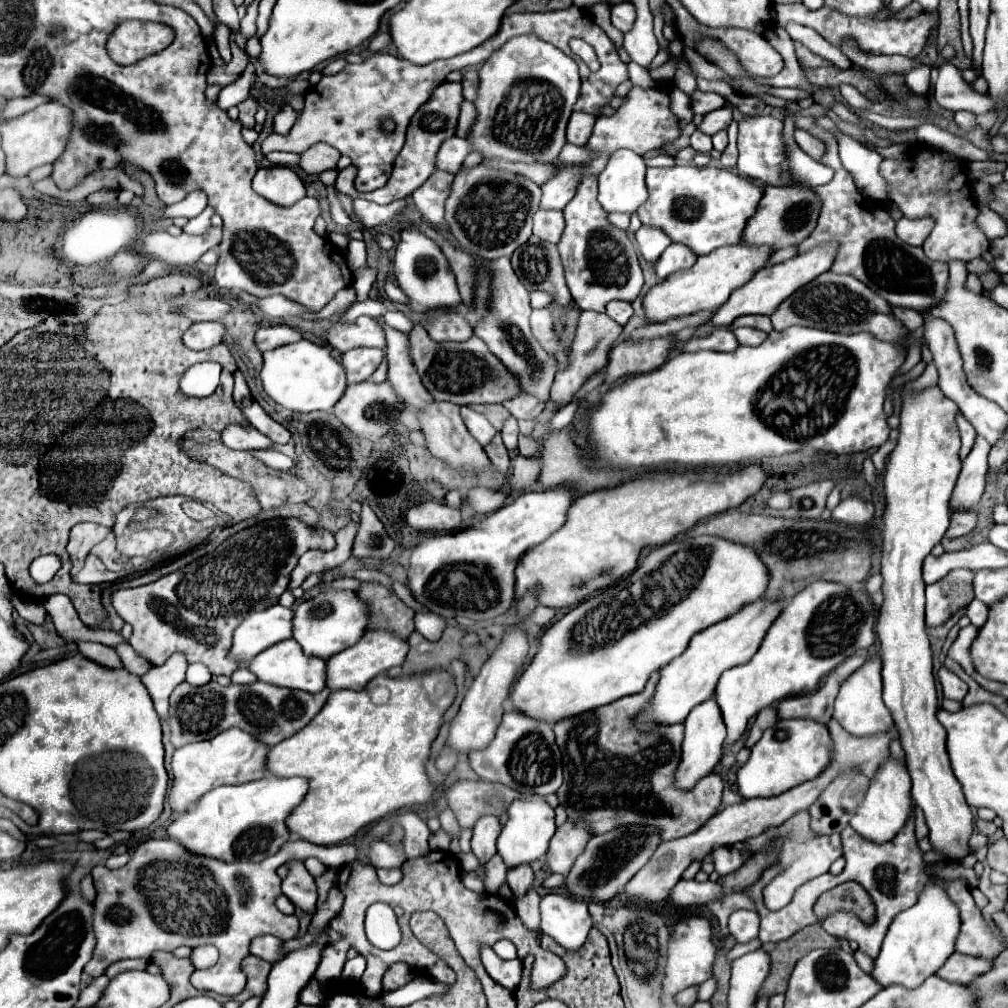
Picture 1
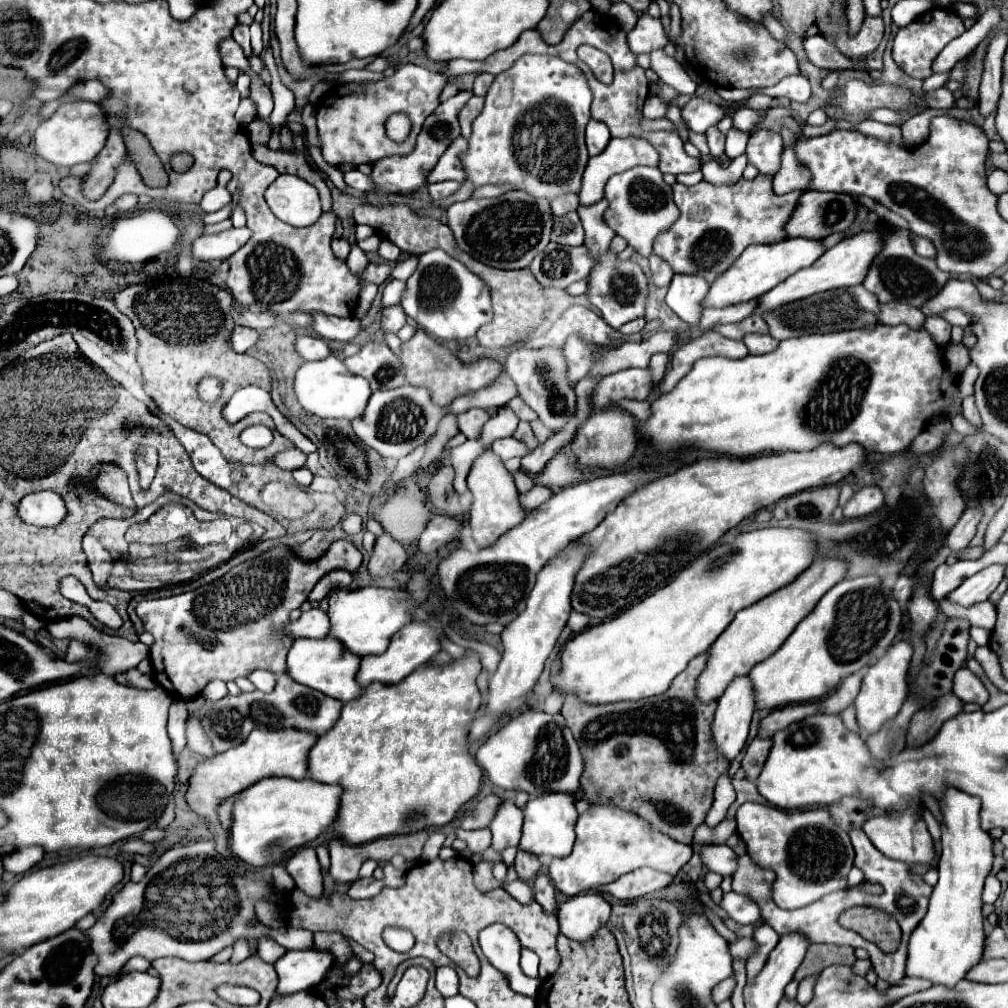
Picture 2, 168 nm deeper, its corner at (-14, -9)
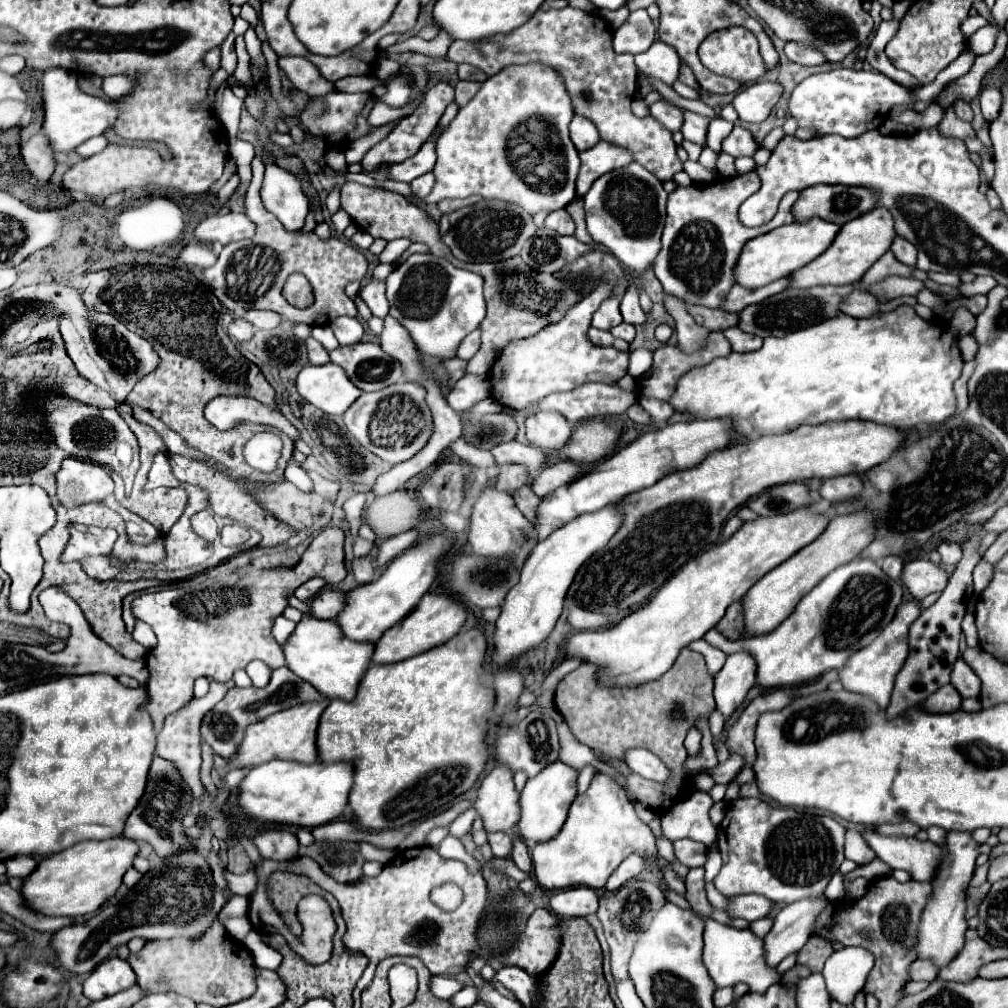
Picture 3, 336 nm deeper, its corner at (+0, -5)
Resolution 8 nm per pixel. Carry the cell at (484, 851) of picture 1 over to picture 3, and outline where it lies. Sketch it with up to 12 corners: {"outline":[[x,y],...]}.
{"outline":[[496,765],[474,807],[486,831],[510,831],[520,819],[514,771]]}

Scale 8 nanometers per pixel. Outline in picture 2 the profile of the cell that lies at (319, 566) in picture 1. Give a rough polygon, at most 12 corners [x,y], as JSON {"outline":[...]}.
{"outline":[[332,569],[314,585],[310,603],[322,601],[330,591],[350,587],[352,575]]}

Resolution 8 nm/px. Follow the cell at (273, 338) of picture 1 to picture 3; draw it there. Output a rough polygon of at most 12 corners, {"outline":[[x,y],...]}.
{"outline":[[306,339],[312,365],[330,363],[328,351],[316,341]]}

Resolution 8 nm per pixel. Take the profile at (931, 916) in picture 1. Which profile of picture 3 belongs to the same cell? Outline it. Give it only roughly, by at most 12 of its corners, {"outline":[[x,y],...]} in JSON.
{"outline":[[950,831],[918,927],[918,959],[944,967],[962,949],[978,857]]}

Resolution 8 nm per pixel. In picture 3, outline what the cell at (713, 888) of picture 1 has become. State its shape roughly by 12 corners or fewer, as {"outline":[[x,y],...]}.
{"outline":[[762,895],[728,899],[728,913],[748,921],[764,919],[774,901]]}

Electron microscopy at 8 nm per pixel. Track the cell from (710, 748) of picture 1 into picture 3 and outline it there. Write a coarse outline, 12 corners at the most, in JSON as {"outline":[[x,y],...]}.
{"outline":[[746,651],[714,677],[716,709],[730,717],[756,681]]}

